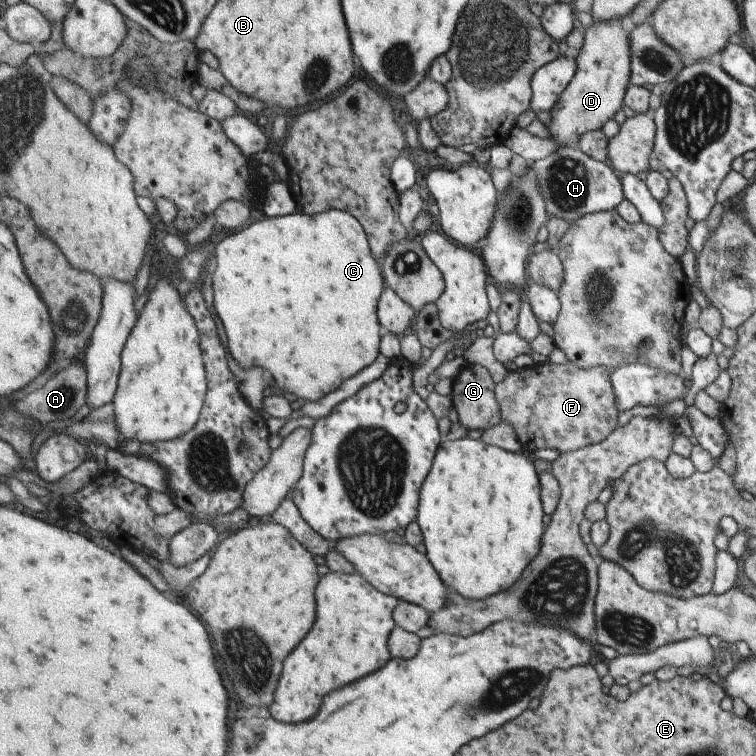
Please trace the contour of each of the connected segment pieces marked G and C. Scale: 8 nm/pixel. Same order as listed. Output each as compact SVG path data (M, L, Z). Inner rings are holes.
M468 363L453 379L452 402L466 430L489 430L502 421L496 382L487 368Z
M329 210L321 214L310 215L297 211L287 215L281 215L275 218L267 217L263 220L256 221L245 229L229 234L216 245L216 255L212 273L214 276L214 307L218 313L220 325L225 328L227 346L232 358L237 360L243 368L270 371L275 381L275 388L267 387L265 397L270 395L283 395L285 393L294 394L296 397L307 399L308 401L321 400L334 390L341 388L344 382L357 376L361 370L371 366L380 355L380 346L382 337L385 333L379 317L377 316L377 304L381 294L384 294L385 280L379 268L379 262L375 260L376 255L372 252L368 239L368 232L360 220L357 220L353 213L342 210Z

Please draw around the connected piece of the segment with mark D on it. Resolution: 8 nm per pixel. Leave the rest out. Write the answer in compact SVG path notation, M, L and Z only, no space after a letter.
M613 18L609 22L593 22L586 30L585 44L581 48L576 58L577 67L576 75L573 77L572 83L569 84L568 90L561 95L560 102L550 111L551 122L547 125L549 135L553 142L557 142L560 147L568 147L588 135L589 132L602 130L602 128L615 118L615 114L621 110L624 104L625 91L631 84L631 35L627 35L623 22Z

